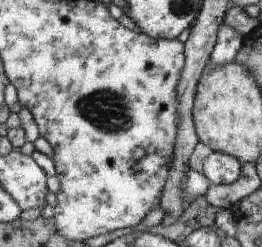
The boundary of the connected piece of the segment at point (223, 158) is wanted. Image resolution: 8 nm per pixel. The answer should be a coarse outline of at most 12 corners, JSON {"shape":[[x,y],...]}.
{"shape":[[212,150],[203,163],[211,183],[232,184],[243,163],[230,153]]}

